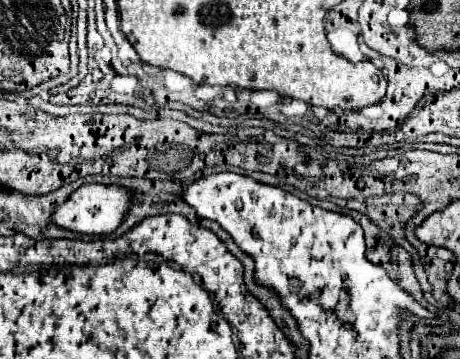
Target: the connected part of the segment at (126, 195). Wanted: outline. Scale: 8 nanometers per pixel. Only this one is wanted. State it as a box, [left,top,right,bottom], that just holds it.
[50,184,134,236]

